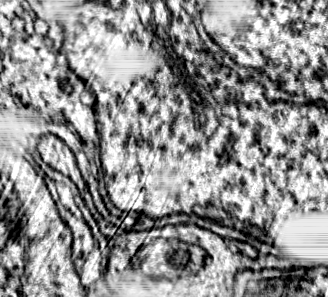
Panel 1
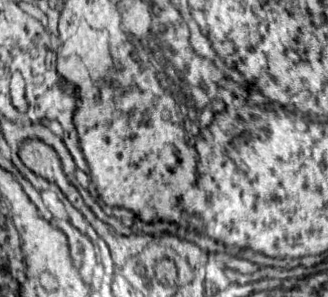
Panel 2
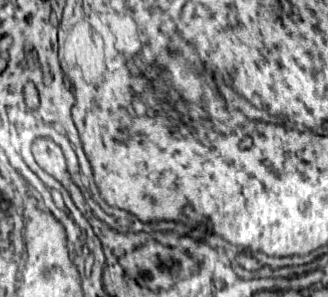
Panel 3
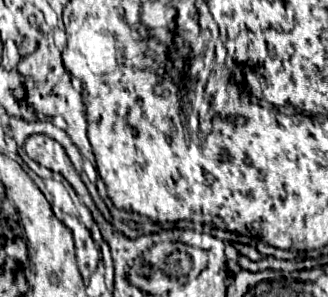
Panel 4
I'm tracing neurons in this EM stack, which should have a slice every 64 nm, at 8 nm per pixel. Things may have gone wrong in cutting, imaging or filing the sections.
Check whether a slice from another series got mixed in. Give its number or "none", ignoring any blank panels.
none

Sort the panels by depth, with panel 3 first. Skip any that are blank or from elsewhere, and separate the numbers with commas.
3, 2, 4, 1

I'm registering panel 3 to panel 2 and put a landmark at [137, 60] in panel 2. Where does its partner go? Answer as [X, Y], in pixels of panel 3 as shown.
[129, 71]

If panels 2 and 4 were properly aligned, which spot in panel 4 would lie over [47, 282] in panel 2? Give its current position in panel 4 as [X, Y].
[53, 281]

